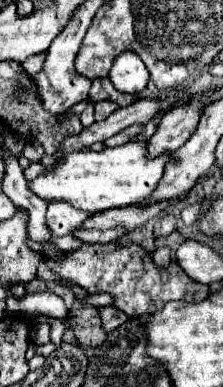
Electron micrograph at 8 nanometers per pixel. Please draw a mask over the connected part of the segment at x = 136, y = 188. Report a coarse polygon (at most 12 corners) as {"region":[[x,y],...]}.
{"region":[[145,141],[69,153],[27,185],[87,213],[139,203],[171,155]]}

